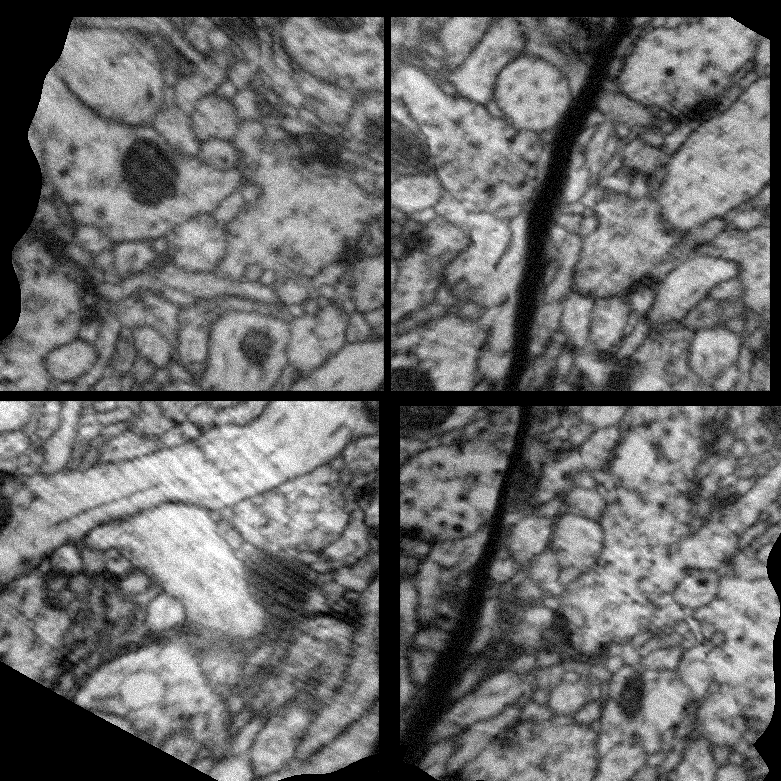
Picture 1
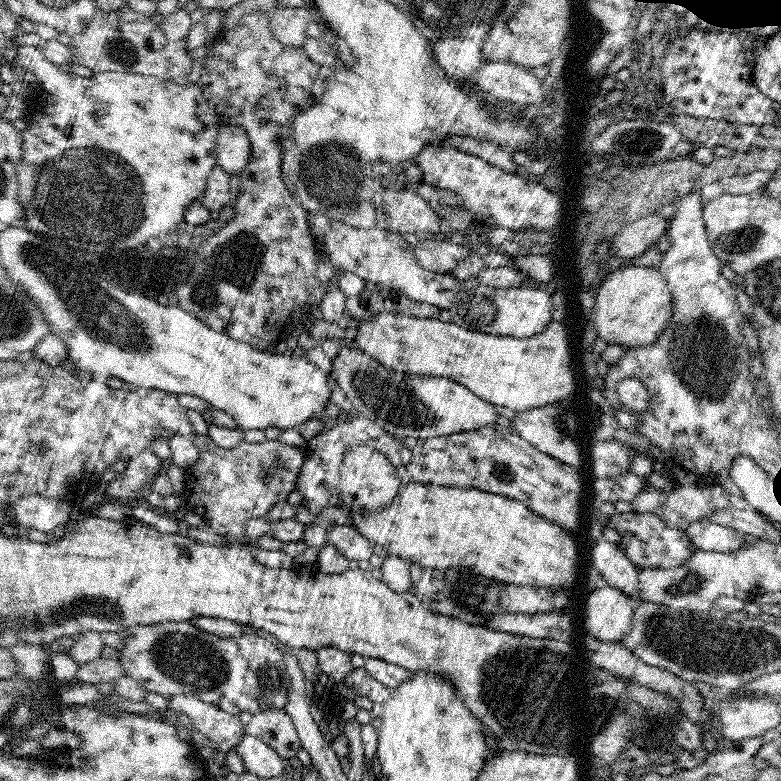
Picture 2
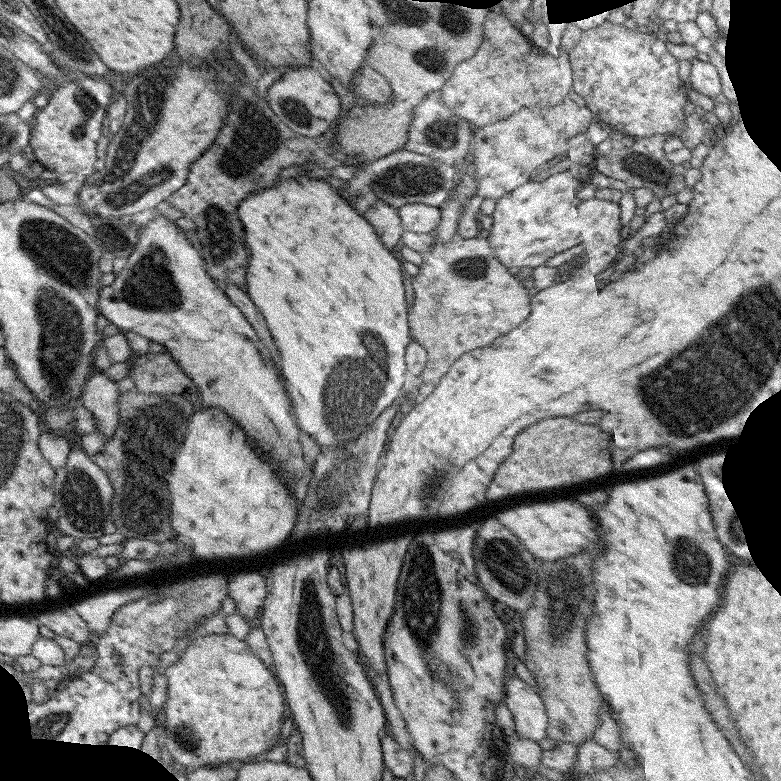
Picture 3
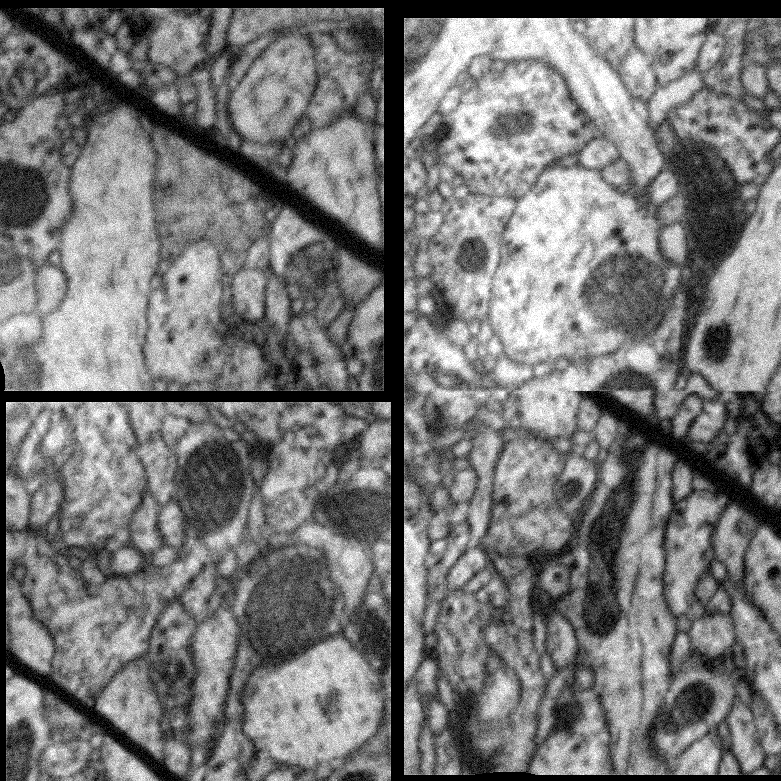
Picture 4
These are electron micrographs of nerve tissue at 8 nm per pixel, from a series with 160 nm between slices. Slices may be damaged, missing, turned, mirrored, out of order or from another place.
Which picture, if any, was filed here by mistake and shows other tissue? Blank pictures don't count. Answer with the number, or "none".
3

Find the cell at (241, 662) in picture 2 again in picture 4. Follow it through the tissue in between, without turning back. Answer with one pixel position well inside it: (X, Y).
(692, 520)

